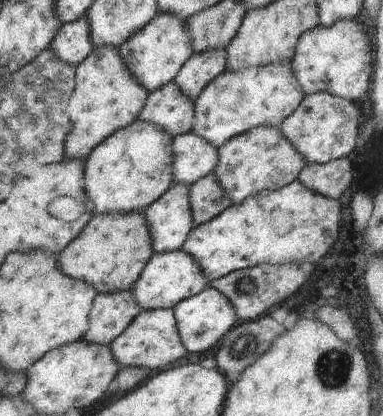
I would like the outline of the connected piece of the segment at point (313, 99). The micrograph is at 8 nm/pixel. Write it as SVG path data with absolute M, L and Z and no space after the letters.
M316 92L304 95L301 105L279 125L286 139L305 157L307 163L325 164L346 158L356 151L356 135L360 125L360 111L349 99L328 93Z

